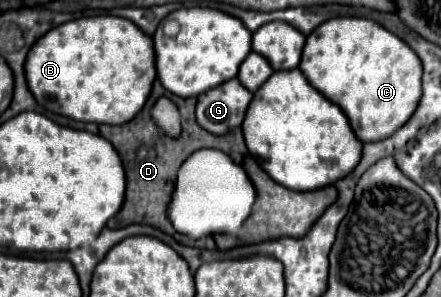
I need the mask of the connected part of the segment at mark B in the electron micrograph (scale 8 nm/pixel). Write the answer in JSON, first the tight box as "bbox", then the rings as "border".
{"bbox":[25,16,157,126],"border":[[[119,16],[71,20],[33,44],[25,74],[29,90],[47,110],[81,122],[119,126],[133,120],[151,94],[157,78],[153,38]]]}

